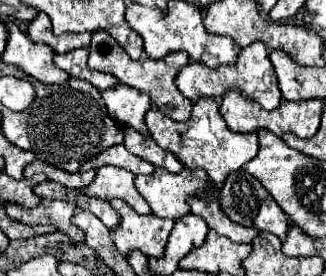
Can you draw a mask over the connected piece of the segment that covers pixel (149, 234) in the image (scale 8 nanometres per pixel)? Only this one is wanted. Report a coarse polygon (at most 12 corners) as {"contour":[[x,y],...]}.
{"contour":[[113,198],[119,226],[111,238],[121,254],[137,248],[163,256],[173,222],[137,214]]}

